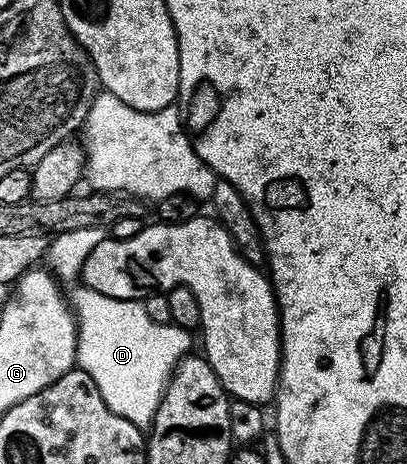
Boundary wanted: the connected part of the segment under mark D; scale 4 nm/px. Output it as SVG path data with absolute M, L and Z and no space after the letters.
M105 227L73 229L72 232L64 232L55 235L47 245L45 263L47 269L55 279L68 290L68 301L73 309L78 324L78 357L77 365L92 380L96 380L96 388L100 388L100 396L104 396L104 404L116 412L116 416L124 416L124 420L132 420L132 424L149 428L154 424L156 408L162 399L162 393L166 391L166 383L174 373L174 365L180 359L191 353L191 331L181 330L179 326L156 324L148 312L144 312L141 301L116 300L112 296L104 296L95 290L88 290L80 284L84 260L88 253L96 248L108 236Z

